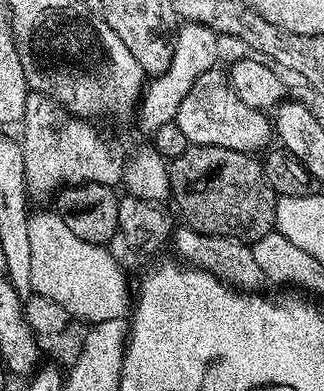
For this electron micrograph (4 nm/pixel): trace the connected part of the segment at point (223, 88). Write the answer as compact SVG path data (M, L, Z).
M210 68L201 74L201 78L197 78L197 82L193 82L193 90L189 90L189 94L185 94L185 99L181 101L181 106L177 106L175 124L181 128L181 133L185 134L190 145L204 144L221 146L225 150L262 153L268 147L266 144L273 140L273 124L268 113L245 106L245 102L241 102L241 98L237 98L231 88L228 73L219 71L223 70Z

